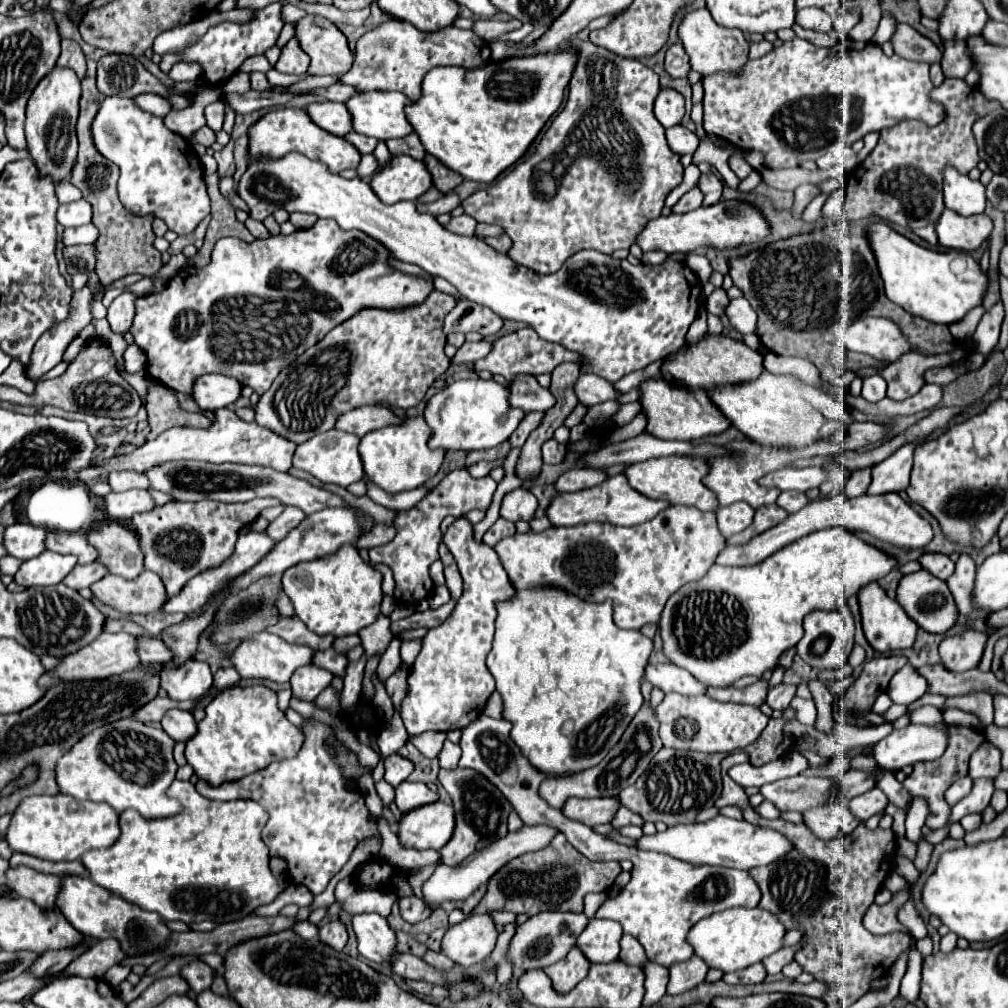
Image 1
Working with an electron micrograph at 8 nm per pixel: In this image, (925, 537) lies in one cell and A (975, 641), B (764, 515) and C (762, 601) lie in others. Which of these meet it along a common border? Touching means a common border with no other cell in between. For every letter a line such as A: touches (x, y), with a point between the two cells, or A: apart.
A: apart
B: touches (758, 534)
C: touches (785, 545)

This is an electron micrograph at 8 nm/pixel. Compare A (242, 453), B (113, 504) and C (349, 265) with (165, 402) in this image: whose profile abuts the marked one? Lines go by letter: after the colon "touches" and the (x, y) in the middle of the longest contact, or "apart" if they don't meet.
A: touches (180, 425)
B: apart
C: touches (161, 384)

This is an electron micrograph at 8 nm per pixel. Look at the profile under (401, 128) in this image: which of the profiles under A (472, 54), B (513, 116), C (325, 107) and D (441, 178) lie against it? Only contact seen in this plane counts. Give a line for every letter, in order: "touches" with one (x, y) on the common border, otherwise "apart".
A: touches (387, 90)
B: touches (406, 118)
C: touches (350, 116)
D: apart

